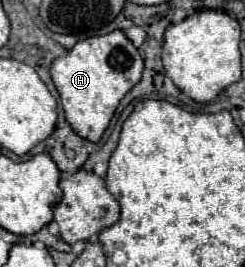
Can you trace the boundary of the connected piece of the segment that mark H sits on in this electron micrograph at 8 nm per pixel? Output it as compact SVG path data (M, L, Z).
M115 30L105 36L86 37L65 54L53 60L51 80L61 94L61 104L71 128L85 140L97 142L109 126L121 98L141 80L143 58L131 40Z

